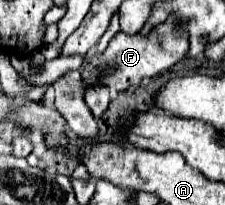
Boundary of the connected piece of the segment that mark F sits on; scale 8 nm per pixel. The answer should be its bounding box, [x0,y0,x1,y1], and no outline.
[82,23,188,91]

